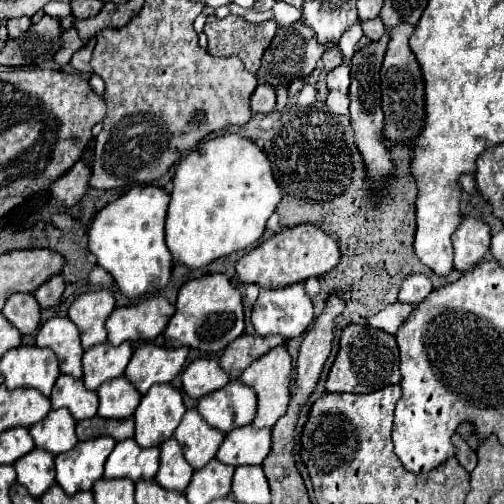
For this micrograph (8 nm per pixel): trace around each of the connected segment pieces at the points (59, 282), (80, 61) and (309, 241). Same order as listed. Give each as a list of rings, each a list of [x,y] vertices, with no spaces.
[[[58,274],[58,276],[50,278],[48,282],[44,282],[44,286],[40,286],[34,292],[34,296],[36,296],[36,300],[38,300],[38,304],[42,308],[50,308],[50,306],[54,306],[54,304],[60,302],[62,292],[64,292],[64,278]]]
[[[92,38],[92,40],[84,46],[84,48],[80,48],[80,50],[72,56],[70,64],[72,64],[78,72],[92,72],[92,66],[90,66],[90,56],[92,56],[94,44],[96,44],[96,40]]]
[[[300,224],[278,232],[270,240],[262,242],[236,262],[236,274],[244,284],[258,284],[262,288],[282,288],[296,282],[304,282],[310,276],[322,276],[334,270],[340,262],[338,240],[320,230],[314,224]]]

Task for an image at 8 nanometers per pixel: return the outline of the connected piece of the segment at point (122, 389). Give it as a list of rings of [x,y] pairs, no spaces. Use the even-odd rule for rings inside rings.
[[[114,378],[104,382],[98,388],[98,398],[100,398],[100,408],[98,414],[102,418],[130,418],[140,404],[142,394],[134,388],[134,384],[126,378]]]

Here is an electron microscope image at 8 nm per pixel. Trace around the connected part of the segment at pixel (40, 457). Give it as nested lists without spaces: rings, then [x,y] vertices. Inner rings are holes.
[[[34,448],[14,464],[18,482],[24,484],[32,496],[40,498],[52,484],[56,484],[54,460],[54,454],[48,454],[42,448]]]

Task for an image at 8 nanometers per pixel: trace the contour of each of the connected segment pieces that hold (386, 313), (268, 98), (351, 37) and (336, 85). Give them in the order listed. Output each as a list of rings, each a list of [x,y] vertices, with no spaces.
[[[396,302],[396,304],[390,304],[388,308],[380,310],[376,316],[372,316],[368,320],[368,326],[370,328],[378,328],[378,330],[384,330],[388,334],[396,334],[396,330],[400,328],[400,324],[410,316],[412,312],[412,304],[402,304],[402,302]]]
[[[260,84],[256,88],[256,92],[252,94],[250,104],[252,104],[252,112],[254,114],[258,114],[258,112],[260,114],[272,112],[274,106],[276,106],[276,92],[274,92],[274,88],[270,84]]]
[[[360,20],[358,22],[354,22],[342,36],[340,36],[340,42],[338,42],[338,48],[344,52],[344,64],[350,64],[352,60],[352,54],[356,52],[356,44],[358,44],[358,40],[364,36],[364,32],[362,32],[362,26],[360,26]]]
[[[338,66],[332,72],[328,72],[328,88],[330,90],[340,90],[344,94],[348,94],[350,88],[350,68],[348,66]]]

